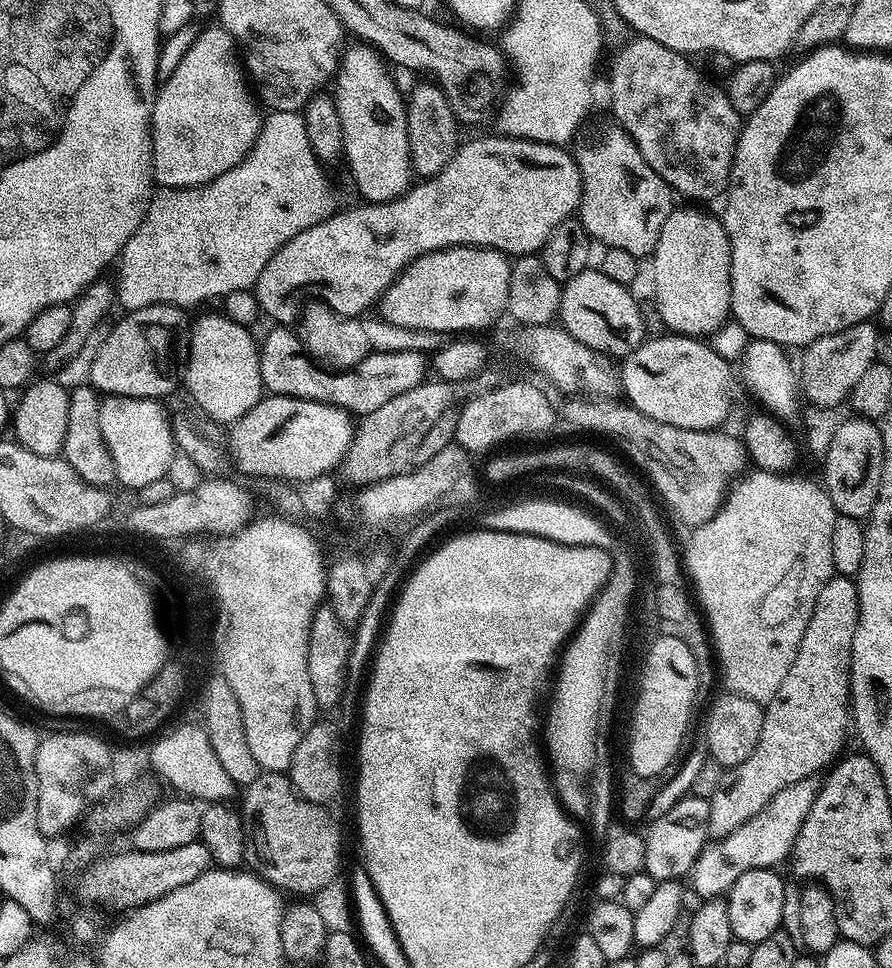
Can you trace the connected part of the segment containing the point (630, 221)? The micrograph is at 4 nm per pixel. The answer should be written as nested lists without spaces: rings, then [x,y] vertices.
[[[609,122],[609,124],[602,125],[601,128],[592,128],[588,133],[586,132],[575,141],[577,144],[576,148],[574,147],[576,165],[582,178],[582,194],[578,209],[580,224],[587,230],[593,241],[599,242],[601,240],[601,245],[604,248],[626,250],[626,254],[634,254],[637,258],[651,257],[663,223],[666,222],[674,209],[672,189],[650,167],[646,158],[642,158],[638,146],[634,146],[634,142],[630,138],[630,134],[626,134],[626,130],[619,124]]]

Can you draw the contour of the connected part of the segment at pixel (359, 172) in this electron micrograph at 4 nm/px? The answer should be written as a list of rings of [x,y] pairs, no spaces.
[[[345,55],[341,61],[339,72],[335,75],[334,99],[338,110],[338,122],[342,122],[342,142],[344,143],[343,159],[348,160],[348,168],[352,171],[352,180],[360,191],[359,199],[370,204],[386,204],[397,200],[408,191],[414,180],[412,163],[410,162],[410,138],[408,137],[408,109],[405,97],[400,96],[394,81],[388,77],[389,69],[385,61],[359,60],[356,56]]]

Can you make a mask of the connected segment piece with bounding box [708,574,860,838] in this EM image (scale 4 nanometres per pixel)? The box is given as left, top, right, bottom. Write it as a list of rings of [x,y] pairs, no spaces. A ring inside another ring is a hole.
[[[833,575],[832,580],[822,586],[822,594],[818,594],[818,602],[814,602],[814,614],[810,614],[806,634],[802,634],[802,646],[798,646],[798,654],[794,654],[794,666],[790,666],[782,686],[778,686],[778,694],[774,694],[774,698],[764,708],[762,738],[758,738],[754,754],[750,754],[750,758],[746,758],[746,762],[738,767],[725,771],[718,790],[714,790],[712,799],[708,801],[708,831],[713,837],[719,838],[738,830],[738,826],[754,818],[754,814],[758,814],[758,810],[762,810],[762,806],[766,806],[766,802],[778,794],[778,790],[786,790],[786,786],[794,782],[802,782],[823,773],[845,751],[843,748],[848,740],[848,732],[850,736],[852,647],[854,630],[858,630],[860,625],[860,603],[855,579],[851,575],[840,575]]]

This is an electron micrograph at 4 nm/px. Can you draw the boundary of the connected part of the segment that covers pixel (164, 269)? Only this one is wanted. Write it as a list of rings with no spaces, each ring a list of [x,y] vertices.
[[[272,112],[276,120],[271,120],[268,115],[263,117],[262,122],[268,128],[261,124],[260,133],[254,142],[254,146],[250,150],[250,154],[246,154],[246,158],[238,166],[234,166],[234,170],[230,170],[226,174],[222,174],[218,178],[214,178],[208,184],[201,184],[198,188],[185,188],[177,190],[175,188],[166,188],[157,191],[152,197],[150,206],[146,210],[146,218],[142,218],[142,222],[138,226],[138,230],[134,230],[132,237],[126,242],[126,246],[120,251],[118,257],[118,265],[120,264],[120,280],[117,281],[118,304],[121,309],[133,312],[134,310],[142,310],[146,306],[154,306],[155,304],[175,304],[178,308],[185,310],[191,309],[191,304],[200,304],[203,300],[212,300],[222,298],[226,294],[234,294],[234,290],[252,290],[256,287],[256,279],[258,274],[262,274],[266,262],[270,262],[270,258],[274,258],[274,254],[286,242],[290,242],[290,238],[294,238],[294,234],[302,234],[302,230],[310,230],[310,226],[314,226],[325,216],[329,215],[328,208],[328,191],[326,184],[316,184],[316,172],[321,168],[317,164],[315,168],[312,166],[318,162],[315,154],[308,156],[312,151],[310,142],[306,138],[306,126],[304,125],[304,117],[300,112]]]

